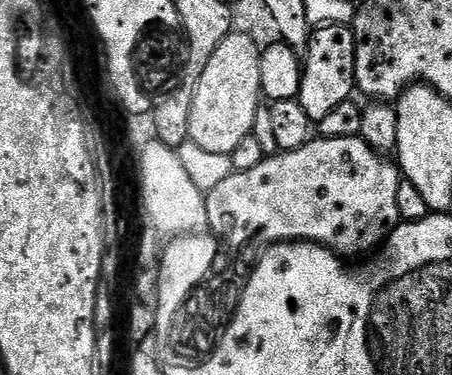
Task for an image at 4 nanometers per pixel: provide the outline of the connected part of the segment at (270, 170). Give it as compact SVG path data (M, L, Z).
M314 136L300 148L267 156L256 168L235 170L228 180L220 180L220 184L206 194L206 224L215 239L221 240L224 246L226 241L232 270L241 276L249 275L263 248L276 242L313 242L343 259L354 260L357 254L377 251L402 221L396 192L400 192L403 180L397 165L372 149L363 138Z

